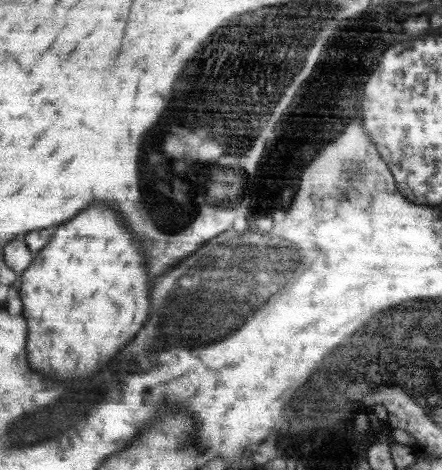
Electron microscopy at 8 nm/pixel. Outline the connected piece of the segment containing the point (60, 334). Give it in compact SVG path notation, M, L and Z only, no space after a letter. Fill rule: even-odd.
M103 206L87 208L71 224L57 228L51 244L21 279L19 291L31 328L29 360L51 380L99 374L135 338L149 314L149 278L141 244L115 212Z

